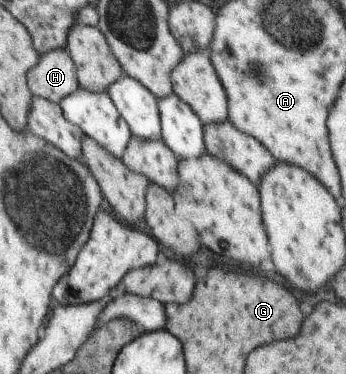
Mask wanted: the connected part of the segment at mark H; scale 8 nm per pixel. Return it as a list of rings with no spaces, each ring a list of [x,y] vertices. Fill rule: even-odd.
[[[66,48],[40,55],[40,63],[28,73],[29,85],[36,96],[61,103],[80,88],[77,68]]]

